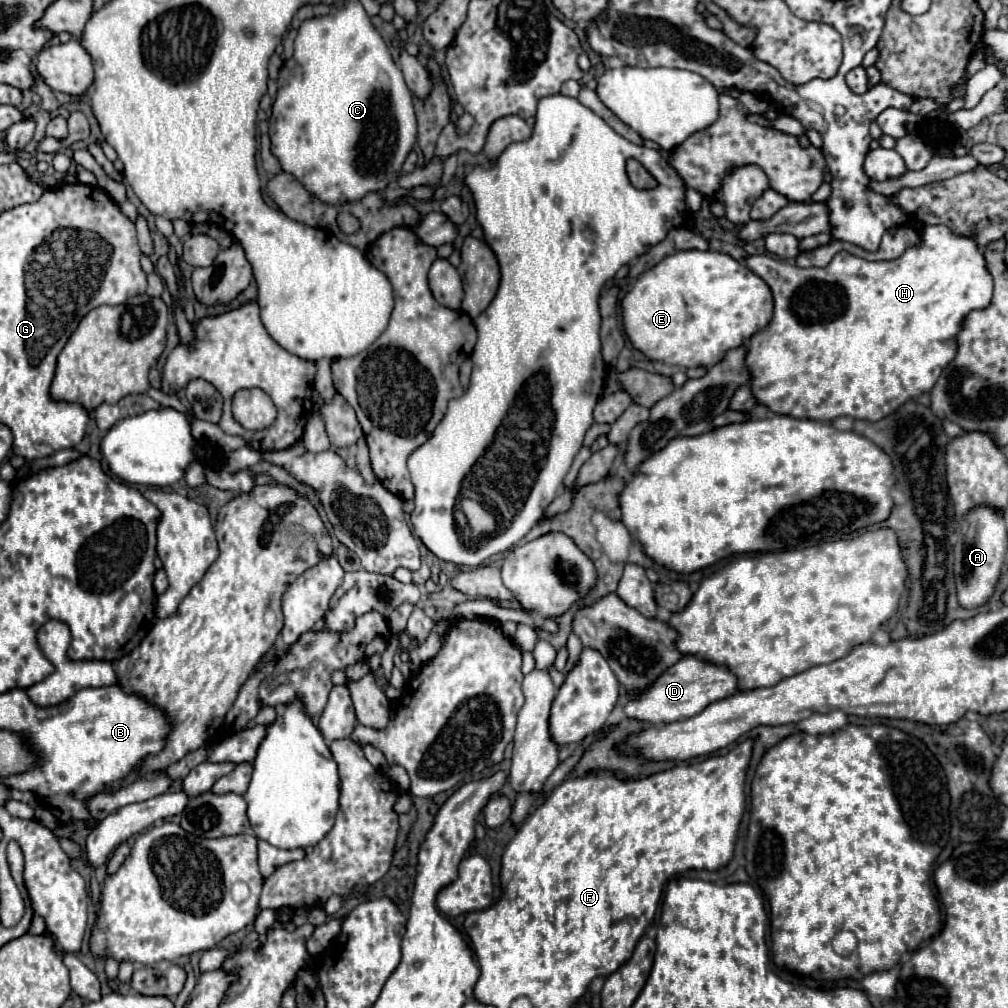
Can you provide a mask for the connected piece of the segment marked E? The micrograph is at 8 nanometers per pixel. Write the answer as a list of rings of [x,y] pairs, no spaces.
[[[684,250],[644,272],[622,300],[626,334],[636,350],[670,366],[712,366],[752,334],[764,330],[774,312],[766,282],[722,252]]]

